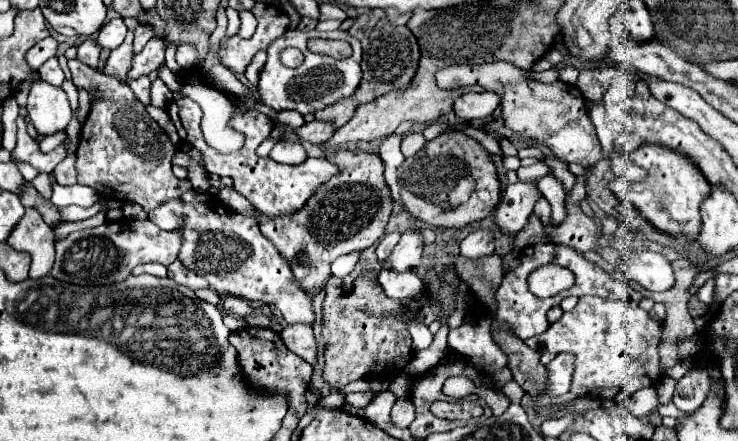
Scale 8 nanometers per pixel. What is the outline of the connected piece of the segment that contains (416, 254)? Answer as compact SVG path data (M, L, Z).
M406 230L392 250L392 254L386 258L384 268L404 272L404 270L416 270L422 266L422 248L420 248L422 238L416 234L416 230Z

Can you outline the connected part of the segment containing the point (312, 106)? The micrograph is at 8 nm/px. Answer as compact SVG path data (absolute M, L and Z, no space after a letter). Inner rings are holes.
M288 30L288 34L284 34L284 38L278 38L276 42L272 42L272 46L268 48L268 62L260 74L260 86L258 86L258 94L260 94L260 102L274 108L276 112L280 110L296 110L302 116L306 116L308 112L316 112L322 110L324 106L330 106L332 102L338 102L340 98L348 98L352 96L352 92L356 90L356 86L360 84L362 78L362 68L360 68L360 60L362 60L362 46L360 42L350 36L344 34L342 30L334 30L334 32L318 32L318 30L310 30L310 32L300 32L300 30ZM310 38L334 38L334 40L346 40L352 46L352 56L346 60L334 60L328 56L320 56L320 54L312 54L306 48L306 42ZM284 48L298 48L304 54L304 62L298 68L288 68L282 64L280 60L280 52Z

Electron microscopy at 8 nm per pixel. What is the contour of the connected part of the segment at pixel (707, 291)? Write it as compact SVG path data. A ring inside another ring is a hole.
M710 278L700 290L698 290L698 300L700 302L704 302L704 304L712 304L714 300L716 300L716 282L714 282L714 278Z

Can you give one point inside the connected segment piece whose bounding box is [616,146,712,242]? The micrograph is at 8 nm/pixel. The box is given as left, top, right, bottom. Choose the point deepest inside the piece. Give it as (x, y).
(670, 196)

